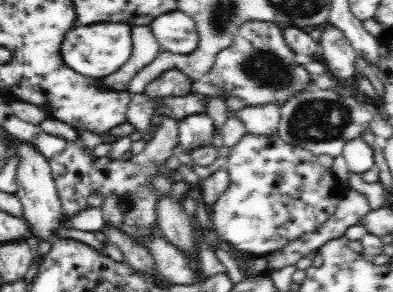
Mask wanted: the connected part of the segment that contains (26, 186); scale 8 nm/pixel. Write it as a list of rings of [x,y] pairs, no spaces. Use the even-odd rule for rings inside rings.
[[[21,141],[17,155],[21,157],[19,169],[17,169],[17,199],[23,207],[23,223],[29,225],[31,237],[39,239],[39,243],[57,243],[59,231],[67,227],[69,215],[63,209],[63,203],[57,193],[57,183],[53,179],[53,171],[49,161],[33,149],[33,145]]]

